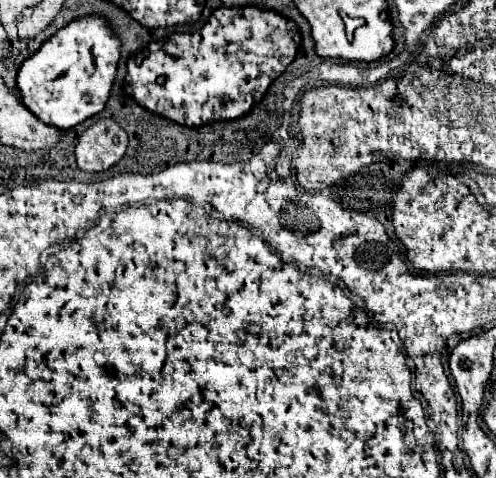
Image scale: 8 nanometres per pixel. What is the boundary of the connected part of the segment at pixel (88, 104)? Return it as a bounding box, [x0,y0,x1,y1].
[17,16,121,130]

